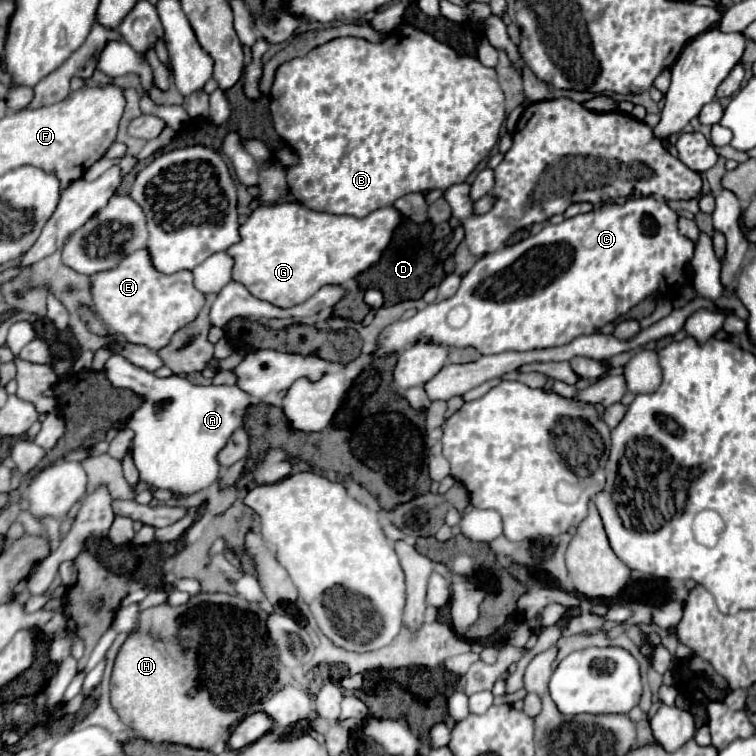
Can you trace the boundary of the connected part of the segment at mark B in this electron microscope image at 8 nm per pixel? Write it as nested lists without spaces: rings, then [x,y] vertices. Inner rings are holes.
[[[400,25],[398,29],[394,29],[384,43],[370,43],[360,37],[332,39],[312,49],[304,57],[296,57],[282,63],[276,69],[276,79],[270,91],[270,113],[274,119],[274,129],[300,155],[300,163],[288,169],[288,187],[292,195],[302,205],[314,211],[324,211],[324,213],[334,213],[334,215],[354,215],[354,217],[366,217],[374,209],[388,207],[398,197],[404,197],[408,193],[426,193],[430,189],[444,191],[446,187],[454,183],[466,181],[468,175],[476,169],[476,165],[482,159],[486,159],[492,147],[496,145],[502,121],[506,119],[506,115],[502,115],[502,109],[504,109],[504,93],[500,89],[496,71],[492,67],[484,67],[478,59],[470,55],[458,55],[452,47],[436,41],[432,35],[422,33],[410,25]]]

